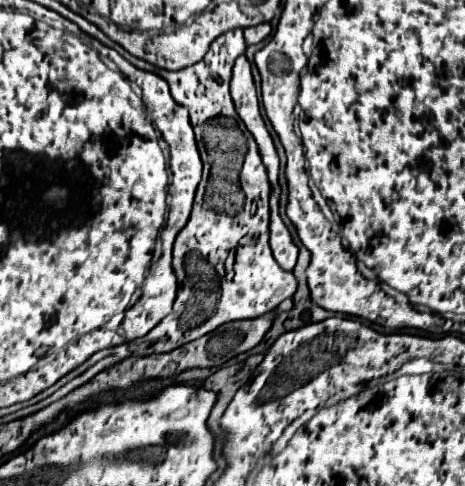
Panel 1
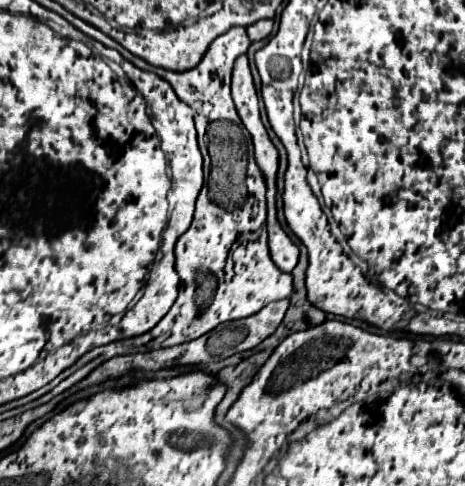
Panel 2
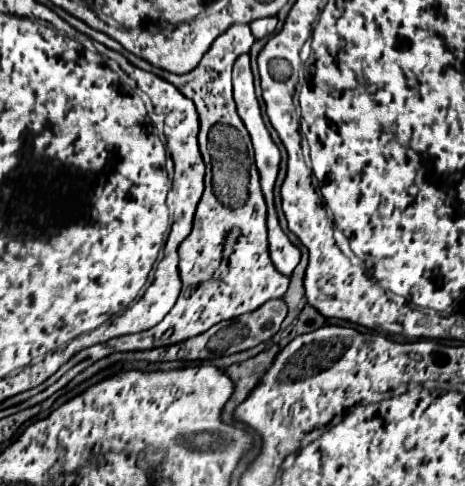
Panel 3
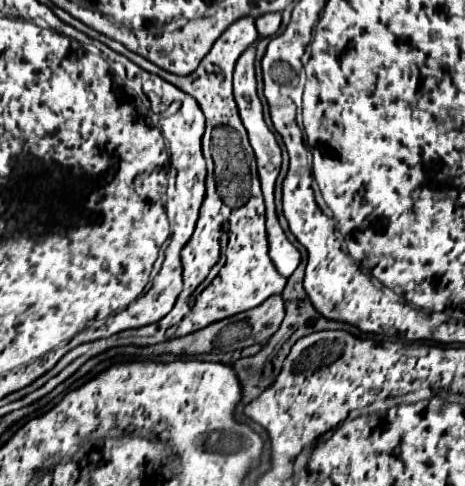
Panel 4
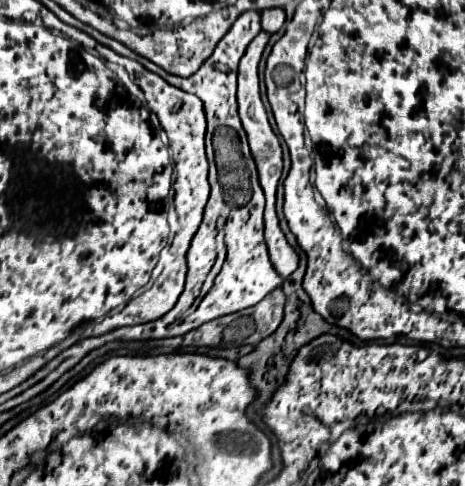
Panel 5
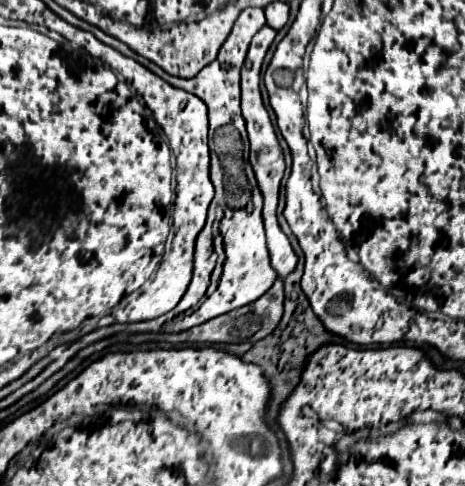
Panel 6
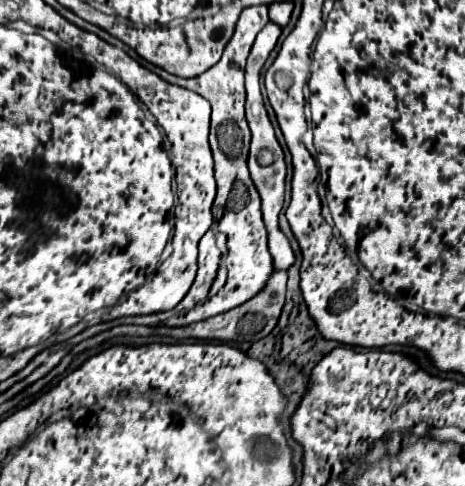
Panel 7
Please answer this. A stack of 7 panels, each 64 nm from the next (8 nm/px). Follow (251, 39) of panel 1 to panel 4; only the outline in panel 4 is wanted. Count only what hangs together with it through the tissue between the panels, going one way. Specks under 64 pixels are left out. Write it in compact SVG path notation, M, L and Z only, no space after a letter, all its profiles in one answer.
M268 12L268 14L260 16L260 18L256 20L258 34L260 34L262 38L276 34L276 30L280 28L280 22L282 22L282 14L280 14L280 12Z

